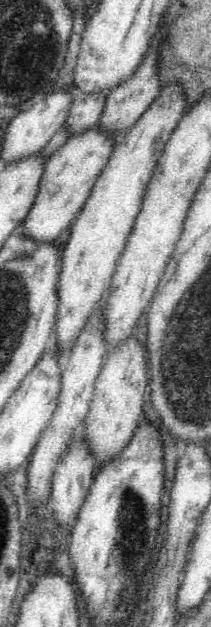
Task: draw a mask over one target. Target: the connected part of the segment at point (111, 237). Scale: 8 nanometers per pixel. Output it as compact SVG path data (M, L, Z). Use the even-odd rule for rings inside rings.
M177 83L160 90L160 94L142 117L114 145L108 163L97 177L91 194L70 227L69 238L59 256L57 274L57 312L50 345L59 349L59 358L76 342L90 316L109 288L116 262L127 237L134 228L143 196L166 142L175 130L185 108L184 91Z

